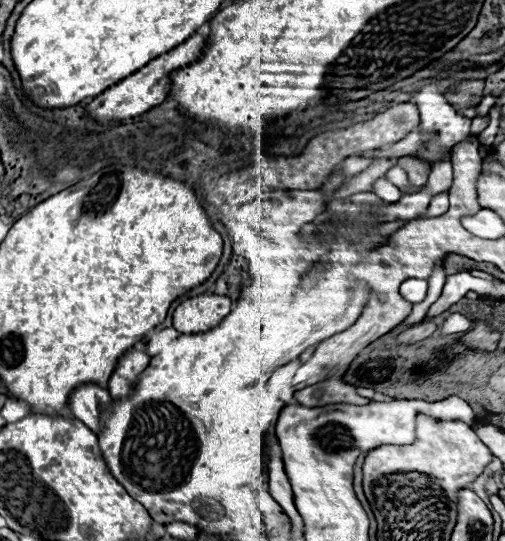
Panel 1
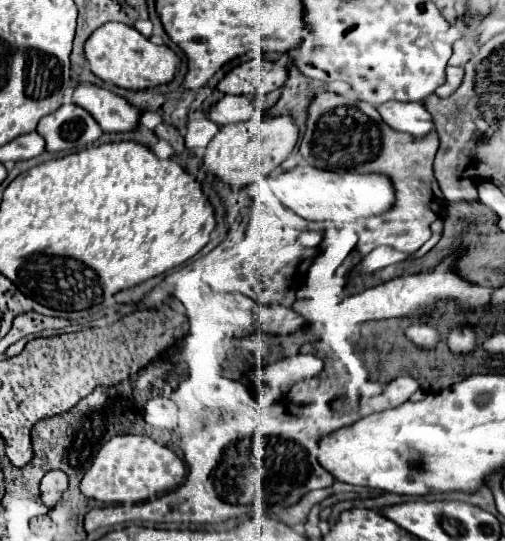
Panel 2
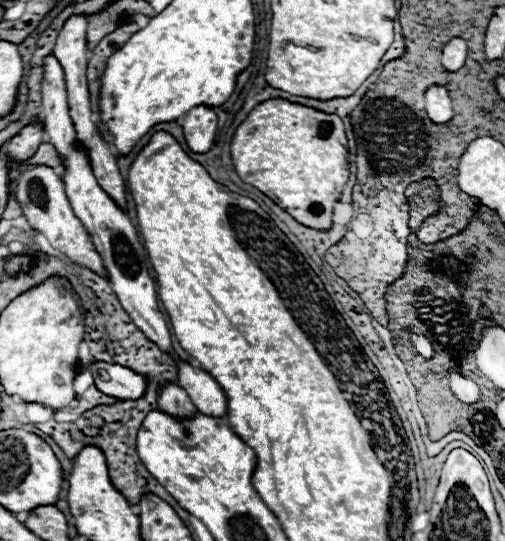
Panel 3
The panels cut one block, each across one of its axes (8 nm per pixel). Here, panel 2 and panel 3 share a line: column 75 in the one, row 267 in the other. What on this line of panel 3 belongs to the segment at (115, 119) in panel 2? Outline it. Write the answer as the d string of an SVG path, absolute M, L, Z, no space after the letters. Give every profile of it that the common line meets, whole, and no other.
M38 164L34 168L20 168L20 172L22 174L18 174L14 178L14 200L22 208L22 214L28 218L30 226L34 230L38 230L40 234L44 234L48 238L48 242L58 252L66 254L72 262L84 264L90 270L94 270L106 278L102 258L96 254L96 248L94 248L86 228L82 226L82 222L72 212L72 206L70 206L70 200L66 196L64 182L62 182L60 174L54 168L44 166L44 164Z

